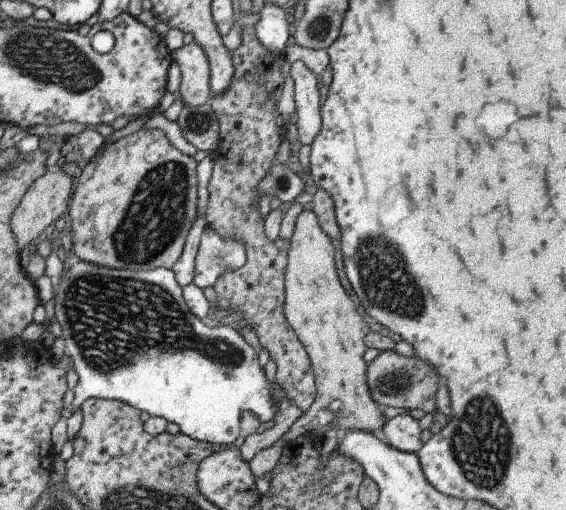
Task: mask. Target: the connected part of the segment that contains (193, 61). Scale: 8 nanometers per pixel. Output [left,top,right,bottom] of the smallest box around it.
[171,41,212,108]

